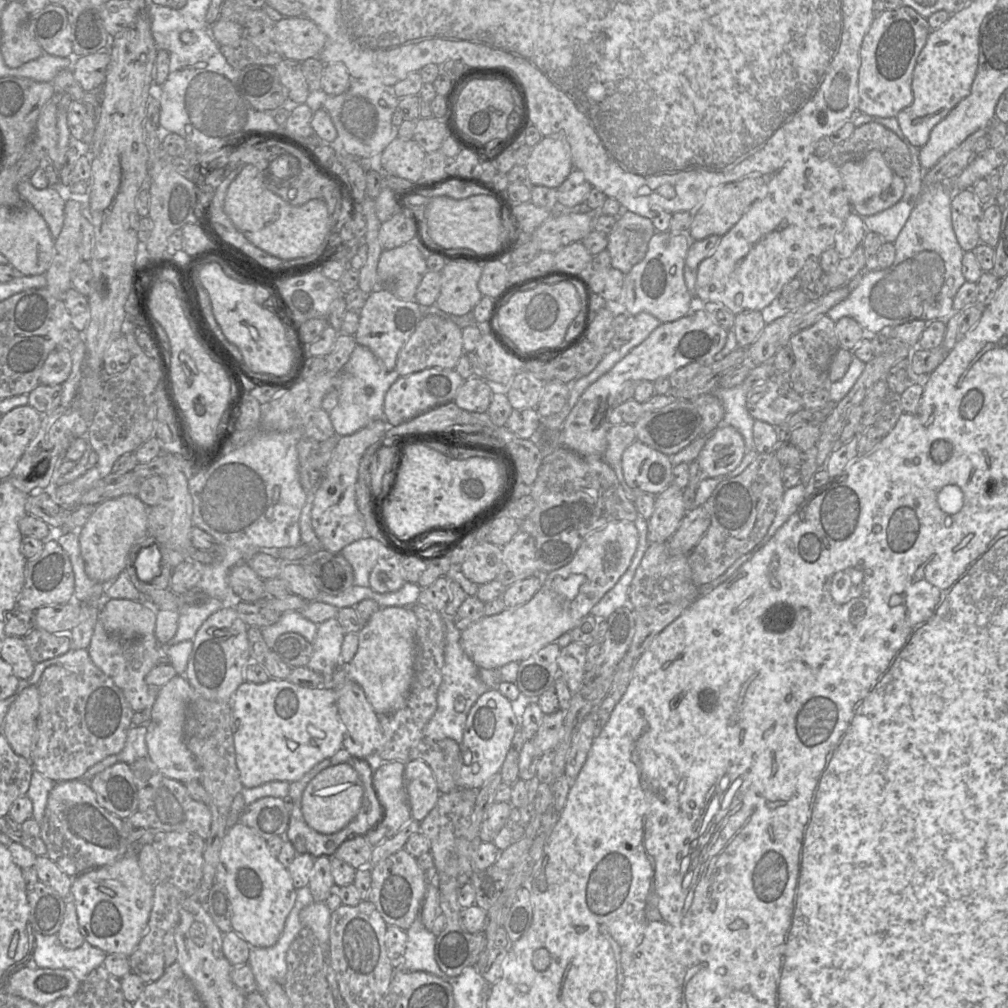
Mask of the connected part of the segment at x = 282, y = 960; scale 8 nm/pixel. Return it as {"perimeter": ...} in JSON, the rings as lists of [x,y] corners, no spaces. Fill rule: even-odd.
{"perimeter":[[[309,886],[296,889],[295,905],[287,917],[284,930],[277,943],[266,948],[251,946],[248,965],[255,976],[257,991],[261,994],[272,984],[280,983],[284,986],[287,974],[287,952],[303,928],[299,913],[313,902]]]}

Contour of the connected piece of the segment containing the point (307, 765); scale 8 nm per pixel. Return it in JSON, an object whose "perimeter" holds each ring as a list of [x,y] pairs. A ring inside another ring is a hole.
{"perimeter":[[[270,678],[260,684],[244,681],[239,685],[232,697],[232,734],[241,783],[243,787],[253,788],[271,781],[301,779],[312,767],[343,748],[345,726],[333,688],[306,688],[287,679]]]}

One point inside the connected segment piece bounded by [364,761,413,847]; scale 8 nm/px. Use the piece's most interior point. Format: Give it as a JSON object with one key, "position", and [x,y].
{"position":[389,778]}

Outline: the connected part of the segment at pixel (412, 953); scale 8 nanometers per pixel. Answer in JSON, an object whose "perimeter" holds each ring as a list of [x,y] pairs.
{"perimeter":[[[418,916],[407,932],[407,948],[402,968],[408,971],[425,971],[444,980],[448,979],[435,958],[437,936],[427,929]]]}

